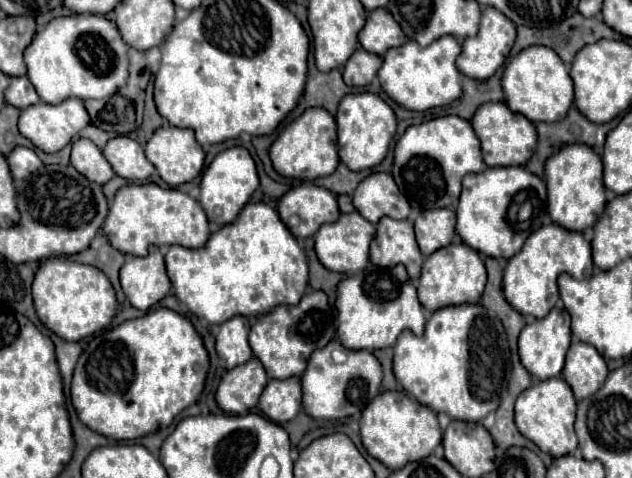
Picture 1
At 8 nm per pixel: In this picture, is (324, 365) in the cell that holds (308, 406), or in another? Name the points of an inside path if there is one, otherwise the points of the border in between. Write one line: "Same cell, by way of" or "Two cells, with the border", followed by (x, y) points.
Same cell, by way of (309, 407), (323, 384)

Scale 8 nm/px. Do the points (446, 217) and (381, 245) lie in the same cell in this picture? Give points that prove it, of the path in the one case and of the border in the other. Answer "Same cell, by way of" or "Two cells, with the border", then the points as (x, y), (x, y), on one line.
Two cells, with the border (413, 219), (416, 240), (419, 249), (421, 250), (421, 253), (423, 253), (424, 256)

